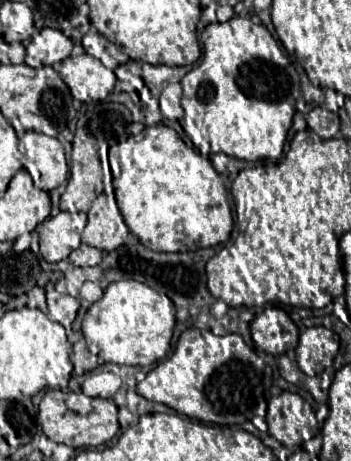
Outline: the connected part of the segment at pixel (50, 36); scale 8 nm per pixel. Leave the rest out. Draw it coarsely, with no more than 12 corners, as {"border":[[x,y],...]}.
{"border":[[37,27],[24,40],[26,64],[38,68],[68,58],[72,40],[56,28]]}

